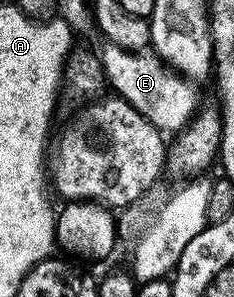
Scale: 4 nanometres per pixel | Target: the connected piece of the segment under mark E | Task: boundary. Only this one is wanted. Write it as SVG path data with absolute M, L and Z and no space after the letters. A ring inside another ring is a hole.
M106 42L100 50L102 70L106 74L109 89L117 97L136 109L161 132L177 132L198 113L198 90L193 81L183 78L176 70L170 69L153 52L127 52L116 44Z

